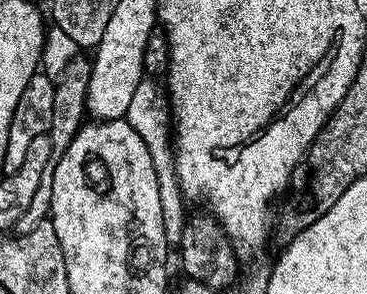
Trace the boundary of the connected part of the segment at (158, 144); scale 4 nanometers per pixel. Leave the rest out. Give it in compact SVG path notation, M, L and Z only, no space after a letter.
M145 78L137 82L137 91L129 102L126 117L129 126L141 134L141 142L149 150L149 158L153 158L153 170L157 170L157 186L161 190L161 206L163 207L163 225L168 245L178 246L185 223L183 208L175 204L175 196L179 192L179 179L175 173L175 149L173 147L173 121L171 118L171 100L167 96L166 87L158 79Z

